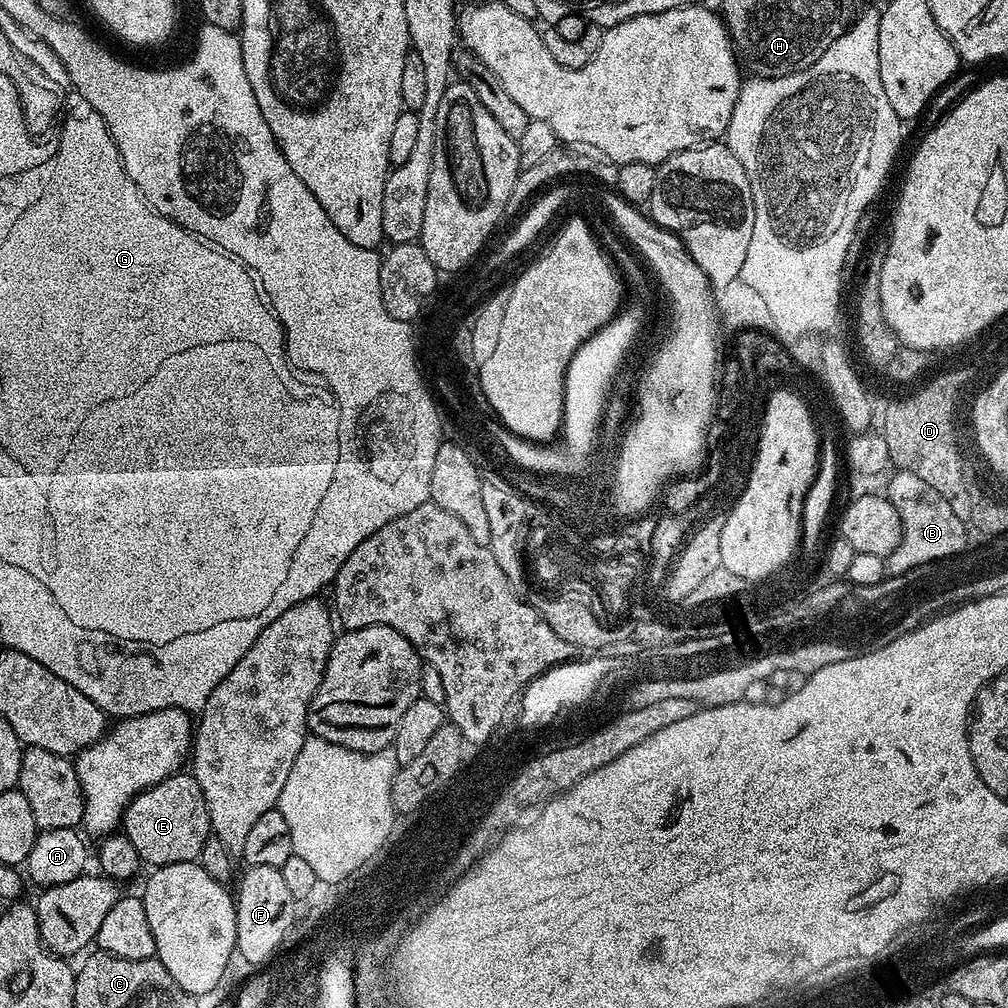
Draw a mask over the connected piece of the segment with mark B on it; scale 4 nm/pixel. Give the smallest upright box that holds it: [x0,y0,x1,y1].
[886,470,968,576]

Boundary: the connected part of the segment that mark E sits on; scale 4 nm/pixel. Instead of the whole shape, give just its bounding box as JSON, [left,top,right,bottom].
[122,770,213,865]

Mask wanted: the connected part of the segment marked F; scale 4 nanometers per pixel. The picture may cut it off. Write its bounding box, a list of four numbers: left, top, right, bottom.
[234,866,296,966]

